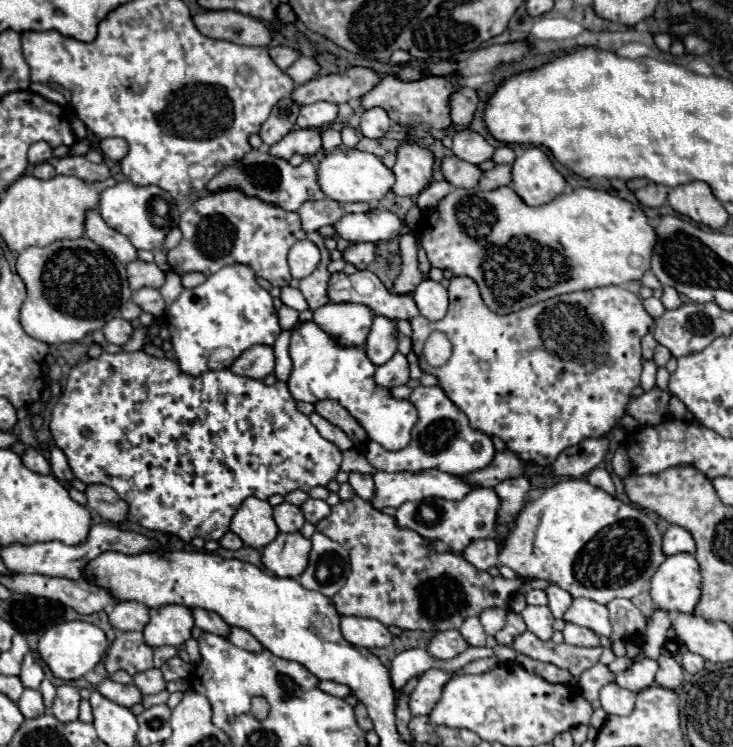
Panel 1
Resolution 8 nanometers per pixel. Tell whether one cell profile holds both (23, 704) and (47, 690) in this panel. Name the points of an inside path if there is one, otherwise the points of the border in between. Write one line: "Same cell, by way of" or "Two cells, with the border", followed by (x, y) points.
Two cells, with the border (39, 689), (40, 694), (42, 694), (44, 706), (48, 710)

